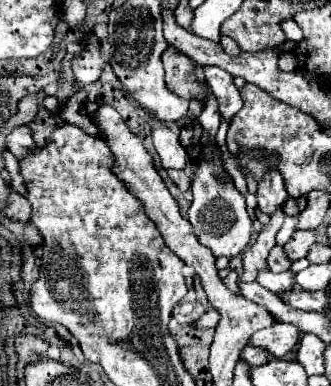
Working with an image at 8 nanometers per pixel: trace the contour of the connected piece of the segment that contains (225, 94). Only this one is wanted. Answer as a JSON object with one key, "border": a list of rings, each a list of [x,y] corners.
{"border":[[[216,65],[204,67],[204,73],[206,73],[210,89],[214,91],[216,99],[220,103],[222,117],[232,119],[242,107],[242,97],[240,97],[240,91],[234,85],[234,77],[228,71],[224,71]]]}

